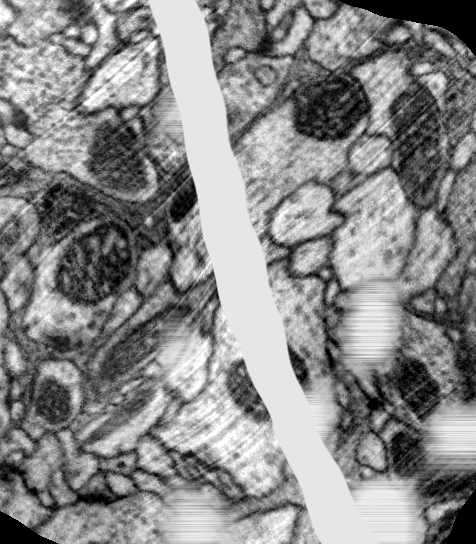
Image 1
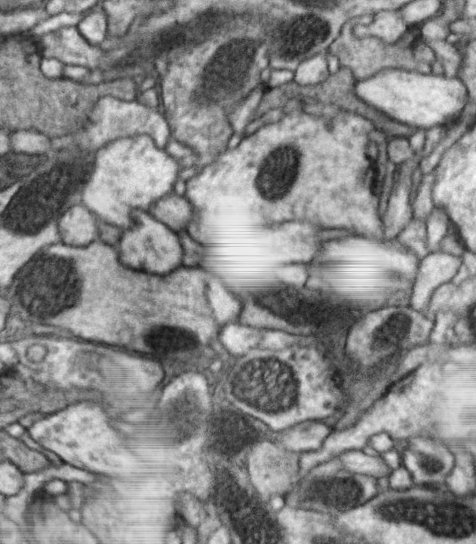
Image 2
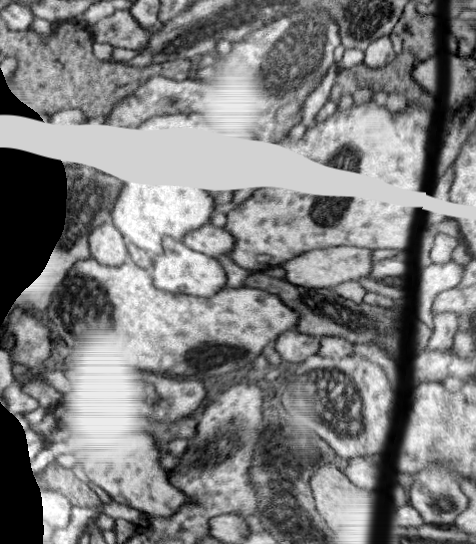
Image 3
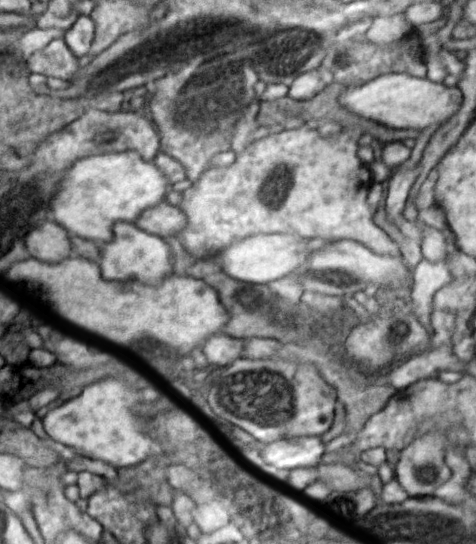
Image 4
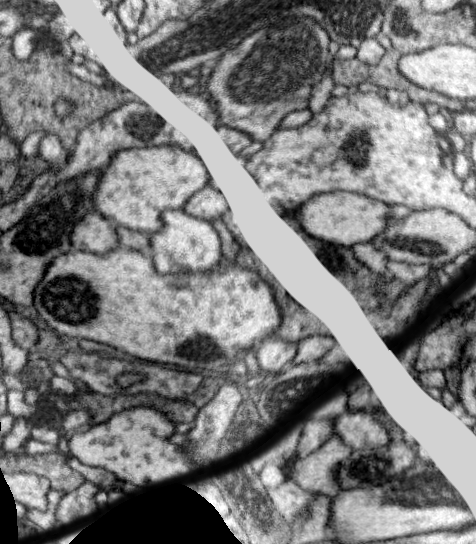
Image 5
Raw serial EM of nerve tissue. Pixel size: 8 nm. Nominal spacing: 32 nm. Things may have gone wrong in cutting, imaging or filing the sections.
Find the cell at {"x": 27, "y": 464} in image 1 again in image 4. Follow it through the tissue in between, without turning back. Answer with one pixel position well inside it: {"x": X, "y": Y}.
{"x": 455, "y": 297}

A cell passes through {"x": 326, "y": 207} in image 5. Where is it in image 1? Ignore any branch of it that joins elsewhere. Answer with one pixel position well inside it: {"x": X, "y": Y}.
{"x": 187, "y": 377}

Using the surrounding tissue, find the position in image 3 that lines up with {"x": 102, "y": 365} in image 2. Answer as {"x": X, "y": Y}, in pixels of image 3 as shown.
{"x": 146, "y": 394}

